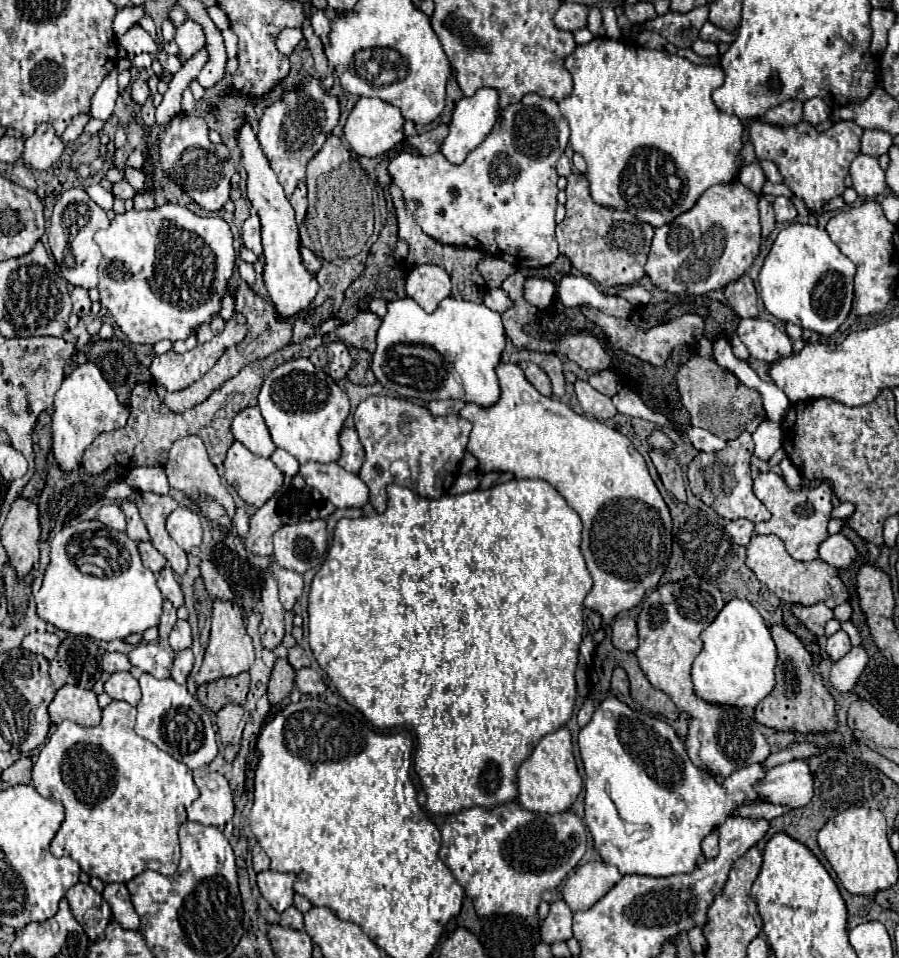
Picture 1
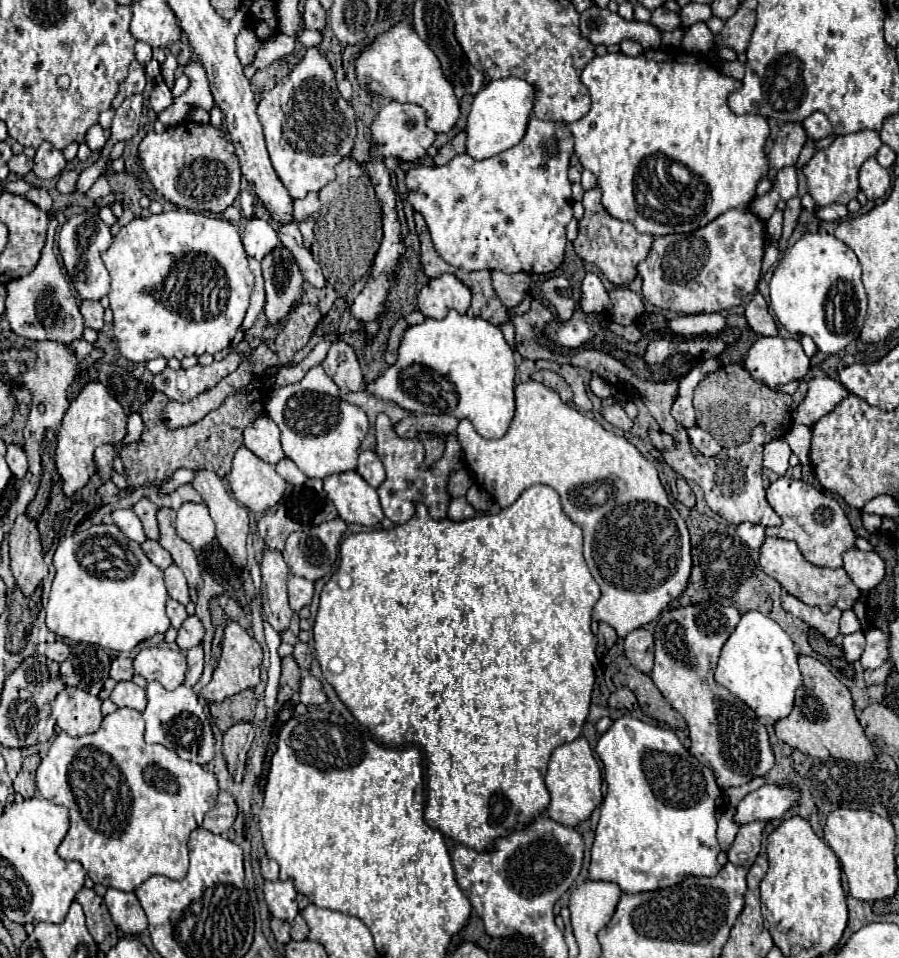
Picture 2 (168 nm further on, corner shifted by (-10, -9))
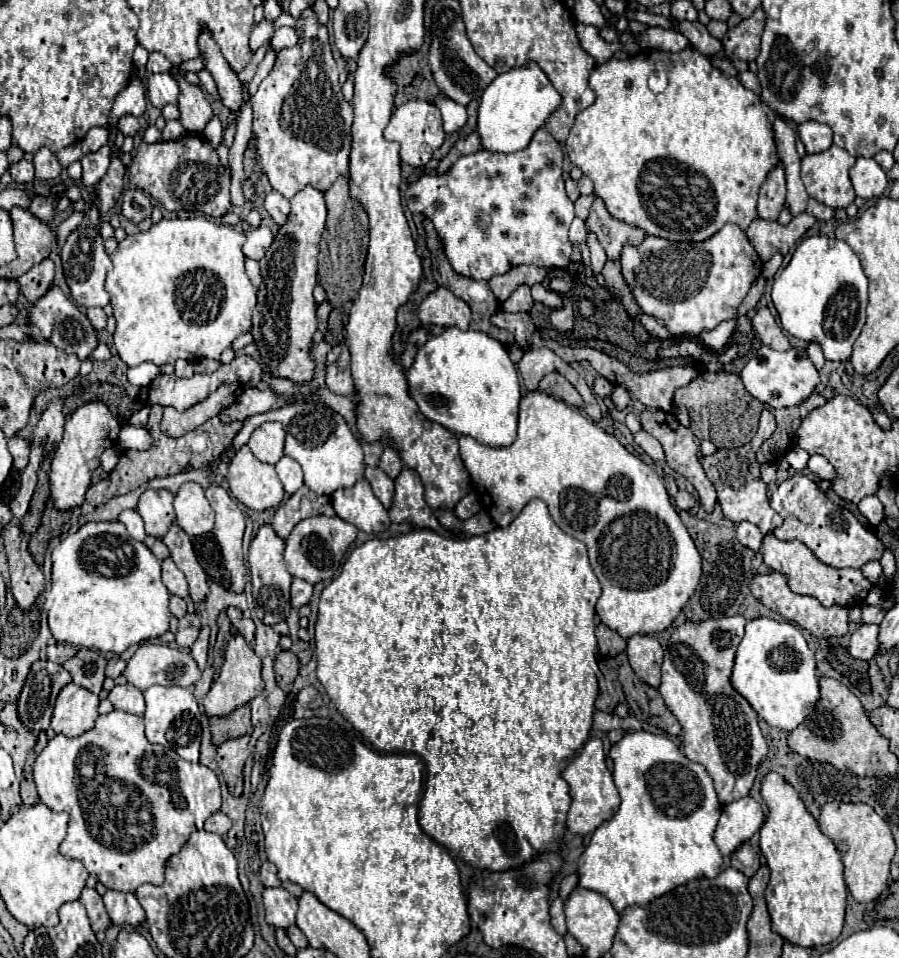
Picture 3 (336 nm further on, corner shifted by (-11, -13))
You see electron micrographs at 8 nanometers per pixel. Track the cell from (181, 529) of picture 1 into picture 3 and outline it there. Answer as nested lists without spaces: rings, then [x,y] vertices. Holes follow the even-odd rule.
[[[184,483],[174,497],[176,521],[190,535],[206,535],[214,527],[214,511],[204,497],[204,489],[198,483]]]

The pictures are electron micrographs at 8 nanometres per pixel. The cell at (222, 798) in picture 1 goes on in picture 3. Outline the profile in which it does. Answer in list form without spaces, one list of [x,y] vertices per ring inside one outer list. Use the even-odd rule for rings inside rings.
[[[214,813],[210,819],[206,819],[206,823],[204,823],[204,829],[206,831],[210,831],[210,833],[218,833],[218,835],[226,835],[228,833],[228,829],[232,827],[232,821],[224,815],[224,813]]]

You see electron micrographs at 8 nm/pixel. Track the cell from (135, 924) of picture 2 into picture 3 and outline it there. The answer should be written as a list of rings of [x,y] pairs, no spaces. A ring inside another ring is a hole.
[[[108,889],[104,895],[104,905],[114,925],[132,925],[138,927],[144,923],[146,915],[134,893],[122,893]]]

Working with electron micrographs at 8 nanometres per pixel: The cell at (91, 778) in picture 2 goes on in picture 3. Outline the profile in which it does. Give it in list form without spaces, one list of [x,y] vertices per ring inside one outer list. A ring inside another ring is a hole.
[[[112,711],[98,715],[96,727],[80,737],[56,735],[48,741],[34,763],[34,783],[40,801],[54,811],[66,811],[70,815],[68,833],[60,845],[60,853],[68,859],[84,863],[90,875],[94,875],[106,889],[134,893],[140,885],[164,883],[164,861],[178,853],[188,837],[203,829],[206,819],[220,811],[220,783],[212,769],[200,763],[182,759],[168,747],[154,745],[144,735],[144,721],[138,715],[126,711]],[[138,799],[148,799],[152,805],[154,833],[138,847]]]

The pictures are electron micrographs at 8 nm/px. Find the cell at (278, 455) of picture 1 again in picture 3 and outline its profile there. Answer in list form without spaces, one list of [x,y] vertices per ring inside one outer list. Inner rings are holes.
[[[286,455],[276,463],[276,473],[278,473],[278,477],[280,477],[282,485],[284,485],[284,491],[288,495],[292,495],[294,491],[298,491],[304,485],[300,465],[294,459],[286,457]]]

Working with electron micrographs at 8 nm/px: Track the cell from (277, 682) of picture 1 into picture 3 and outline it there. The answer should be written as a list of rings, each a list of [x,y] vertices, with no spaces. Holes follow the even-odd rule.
[[[280,651],[276,655],[274,675],[276,675],[276,681],[278,681],[282,691],[286,691],[286,693],[292,691],[292,683],[294,683],[296,675],[298,675],[298,669],[300,669],[298,657],[292,651]]]

